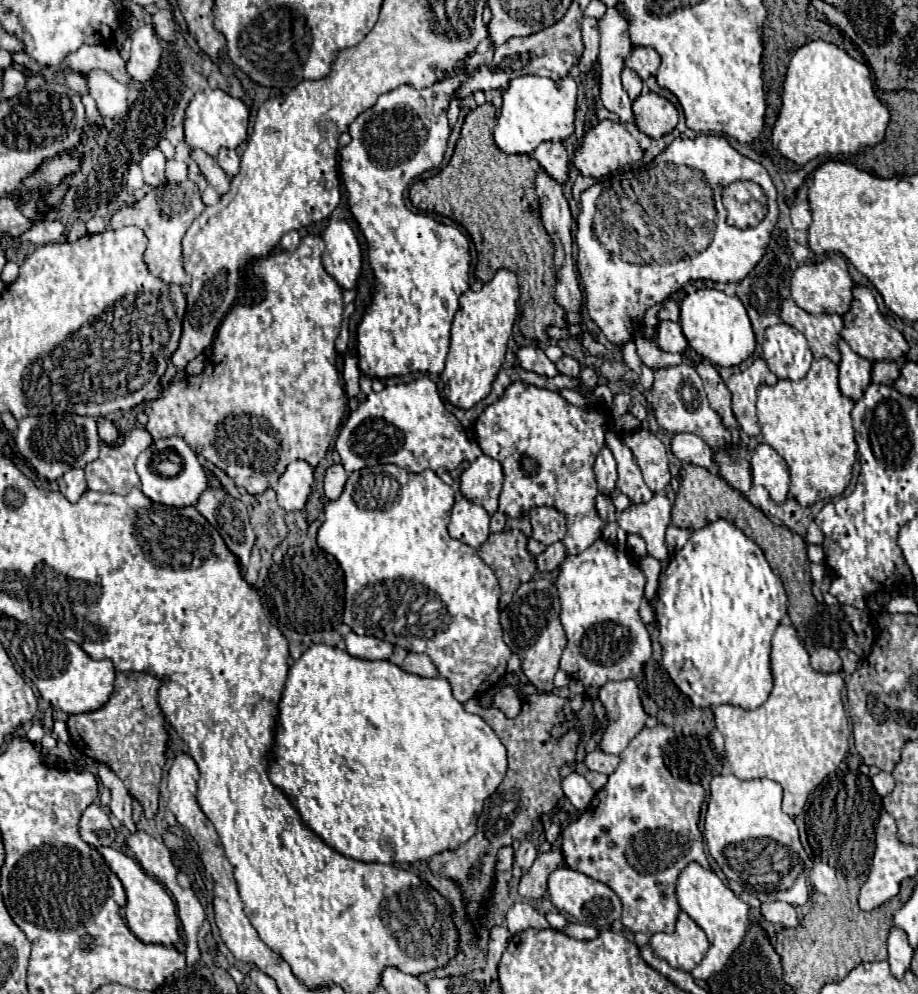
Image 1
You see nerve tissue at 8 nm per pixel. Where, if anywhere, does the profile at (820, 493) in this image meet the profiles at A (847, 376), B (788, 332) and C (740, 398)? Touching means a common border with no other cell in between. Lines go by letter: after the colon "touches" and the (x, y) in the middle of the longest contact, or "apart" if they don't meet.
A: touches (839, 387)
B: touches (801, 378)
C: touches (756, 404)

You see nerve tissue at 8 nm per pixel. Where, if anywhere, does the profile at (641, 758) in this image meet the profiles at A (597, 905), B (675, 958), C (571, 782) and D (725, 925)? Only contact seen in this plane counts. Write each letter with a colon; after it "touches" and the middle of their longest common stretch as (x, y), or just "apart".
A: touches (603, 883)
B: touches (669, 932)
C: touches (589, 803)
D: touches (678, 877)

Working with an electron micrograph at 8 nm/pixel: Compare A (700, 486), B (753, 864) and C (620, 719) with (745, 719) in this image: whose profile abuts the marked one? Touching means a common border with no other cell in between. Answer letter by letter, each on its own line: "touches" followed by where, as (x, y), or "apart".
A: touches (798, 637)
B: touches (769, 779)
C: apart

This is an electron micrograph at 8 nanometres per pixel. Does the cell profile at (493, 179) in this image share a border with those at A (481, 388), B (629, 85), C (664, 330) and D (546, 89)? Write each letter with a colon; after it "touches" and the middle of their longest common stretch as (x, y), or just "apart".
A: touches (517, 284)
B: apart
C: apart
D: touches (499, 147)

